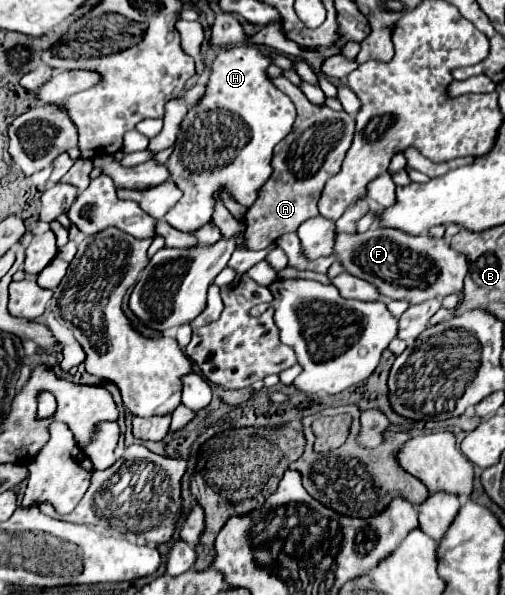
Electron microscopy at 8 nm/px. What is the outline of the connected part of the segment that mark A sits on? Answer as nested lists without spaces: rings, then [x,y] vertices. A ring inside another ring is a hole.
[[[283,76],[275,78],[273,84],[291,98],[291,102],[297,108],[297,120],[289,136],[275,146],[271,162],[275,174],[267,180],[267,184],[263,184],[263,188],[259,188],[257,200],[245,214],[245,226],[247,226],[245,246],[249,250],[267,248],[279,236],[295,232],[305,220],[315,218],[319,214],[317,212],[319,194],[325,182],[339,172],[341,162],[353,144],[353,132],[355,132],[355,118],[349,116],[347,112],[335,112],[327,106],[311,104],[305,98],[305,94]],[[277,172],[291,172],[291,176]]]

